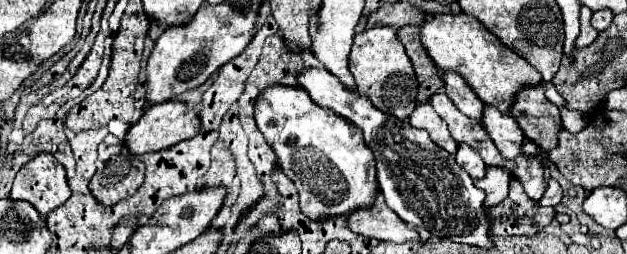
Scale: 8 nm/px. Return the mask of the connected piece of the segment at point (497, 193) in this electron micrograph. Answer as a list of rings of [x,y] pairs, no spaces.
[[[487,167],[485,177],[475,181],[475,187],[485,191],[485,203],[483,205],[485,207],[499,205],[503,201],[503,197],[507,195],[509,181],[511,181],[511,173],[505,171],[503,167]]]

